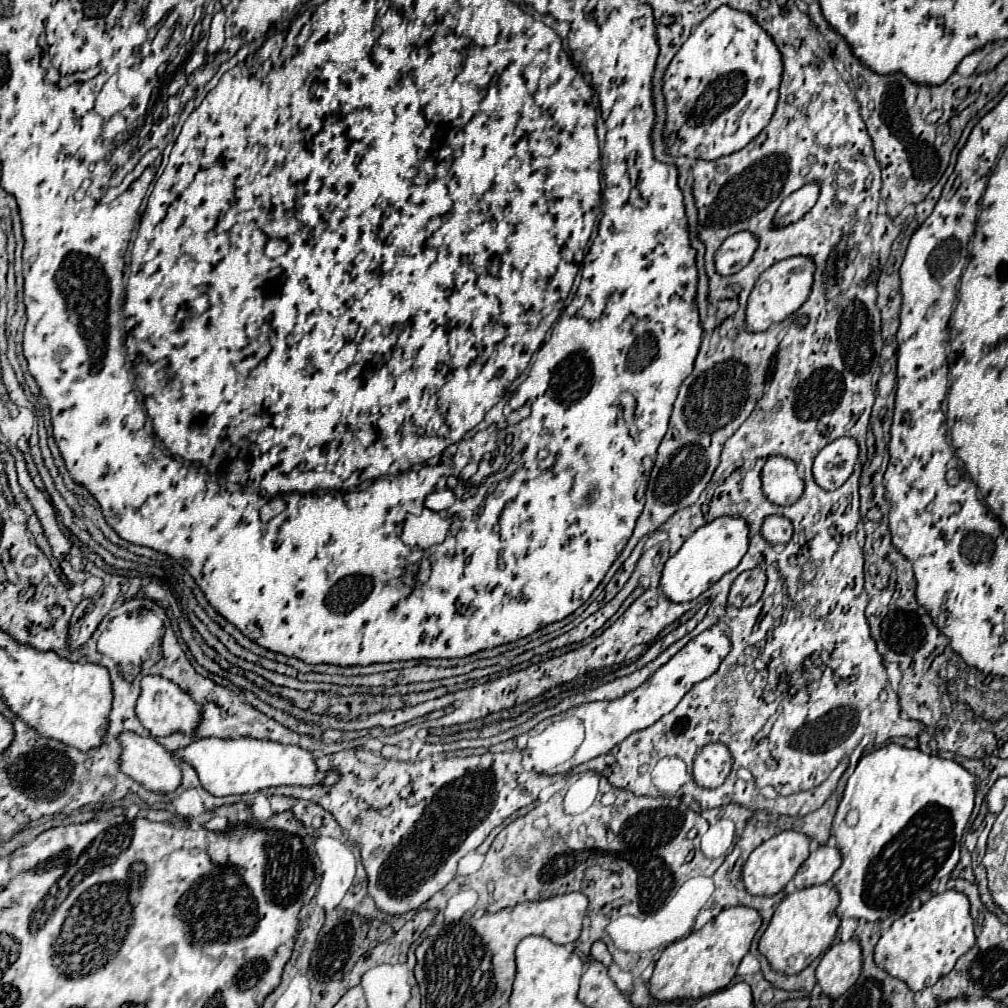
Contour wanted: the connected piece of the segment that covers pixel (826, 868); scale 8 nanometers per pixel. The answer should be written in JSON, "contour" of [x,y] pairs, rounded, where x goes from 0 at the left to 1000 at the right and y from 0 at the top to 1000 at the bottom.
{"contour":[[[813,838],[790,864],[788,876],[792,882],[821,876],[831,860],[833,860],[833,844],[829,844],[829,840]]]}

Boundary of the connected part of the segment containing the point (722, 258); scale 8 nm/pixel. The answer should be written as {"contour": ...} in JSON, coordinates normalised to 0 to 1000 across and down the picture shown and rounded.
{"contour":[[[734,229],[724,233],[708,253],[710,271],[716,275],[728,273],[736,265],[740,265],[750,249],[750,235],[742,233],[742,229]]]}

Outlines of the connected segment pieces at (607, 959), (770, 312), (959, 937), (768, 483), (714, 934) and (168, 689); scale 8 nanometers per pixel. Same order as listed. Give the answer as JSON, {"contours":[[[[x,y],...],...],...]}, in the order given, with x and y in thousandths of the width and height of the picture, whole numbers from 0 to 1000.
{"contours":[[[[589,934],[587,941],[585,941],[585,947],[587,947],[587,951],[591,951],[591,953],[599,955],[601,959],[607,955],[607,949],[605,949],[603,939],[601,939],[601,936],[599,936],[599,934]]],[[[798,255],[778,257],[770,263],[766,263],[764,267],[760,267],[754,273],[754,277],[750,279],[750,283],[742,295],[740,326],[744,330],[754,330],[770,320],[776,320],[780,314],[784,314],[802,297],[802,289],[806,287],[806,271],[808,271],[808,261]]],[[[937,884],[927,888],[913,902],[889,912],[885,920],[875,926],[867,951],[871,959],[877,959],[885,969],[897,971],[905,983],[913,983],[940,967],[950,949],[964,941],[966,936],[966,912],[962,908],[960,890],[952,884]]],[[[766,453],[756,465],[756,487],[770,501],[786,501],[798,487],[798,477],[792,471],[788,457]]],[[[722,900],[706,910],[696,922],[687,924],[683,930],[665,936],[651,953],[645,971],[645,985],[655,993],[694,991],[724,977],[736,949],[744,943],[746,932],[756,918],[756,910],[746,900]]],[[[145,670],[141,674],[141,688],[135,695],[135,709],[153,731],[169,729],[175,725],[190,729],[190,725],[194,725],[194,717],[198,717],[198,703],[194,697],[190,697],[190,691],[179,686],[179,682],[175,682],[171,676],[155,670]]]]}

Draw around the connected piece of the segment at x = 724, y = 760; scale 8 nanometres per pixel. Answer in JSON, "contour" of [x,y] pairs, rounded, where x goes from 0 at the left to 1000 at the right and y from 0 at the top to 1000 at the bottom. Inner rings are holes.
{"contour":[[[702,737],[688,753],[688,775],[694,781],[714,781],[726,763],[726,749],[718,737]]]}

